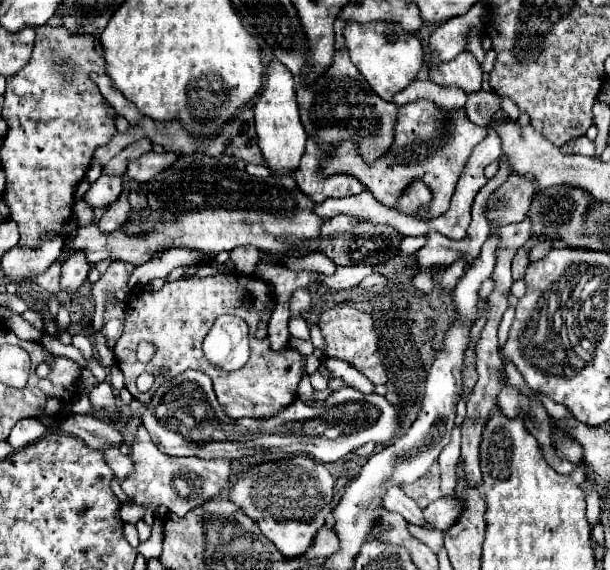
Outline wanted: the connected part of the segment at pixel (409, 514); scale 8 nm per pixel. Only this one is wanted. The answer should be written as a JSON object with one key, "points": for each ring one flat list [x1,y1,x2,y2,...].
{"points":[[390,487,382,501,386,511,400,513,408,523,422,527,422,509,410,497,406,497,400,487]]}

